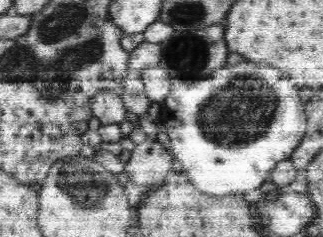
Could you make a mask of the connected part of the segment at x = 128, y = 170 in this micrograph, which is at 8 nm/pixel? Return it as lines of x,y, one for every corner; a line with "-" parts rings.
146,139
131,152
131,159
126,162
120,177
120,183
126,187
131,208
140,207
140,199
153,189
153,185
161,185
173,169
173,157
158,141

